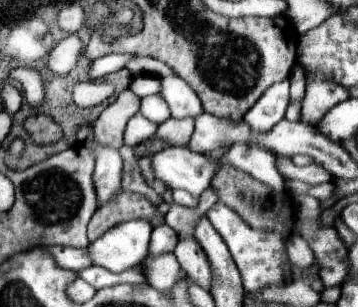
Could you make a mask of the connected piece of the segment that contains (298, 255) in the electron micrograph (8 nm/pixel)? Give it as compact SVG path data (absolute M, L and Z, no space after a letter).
M294 234L286 240L286 252L288 252L290 262L298 268L308 268L314 264L312 250L306 246L306 242L298 234Z

